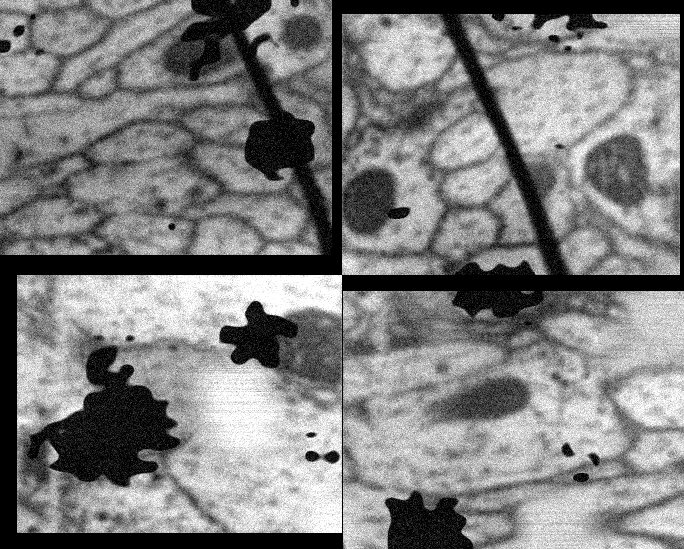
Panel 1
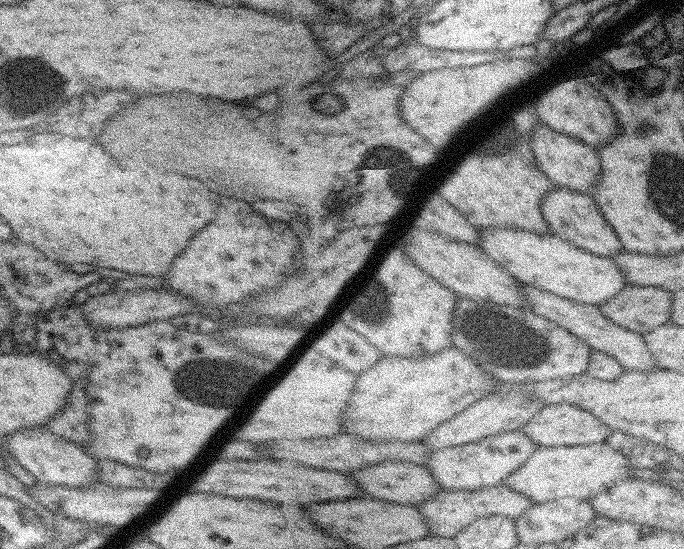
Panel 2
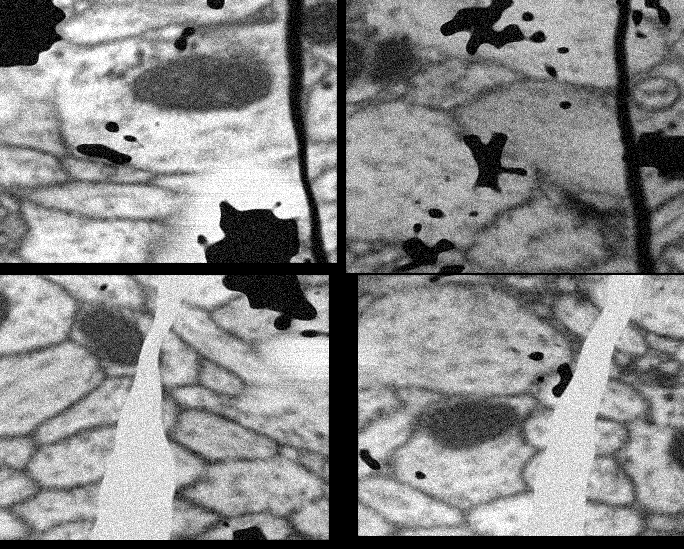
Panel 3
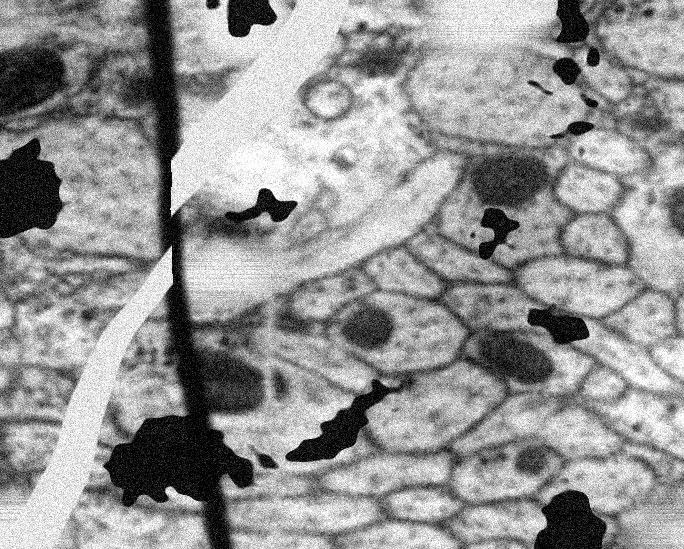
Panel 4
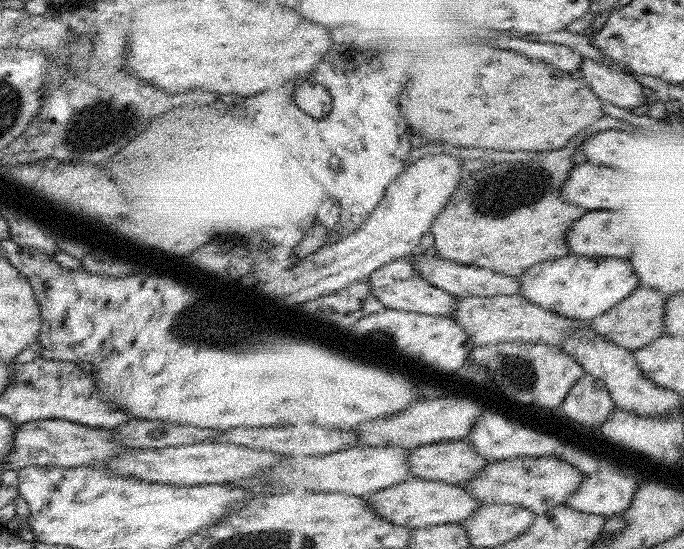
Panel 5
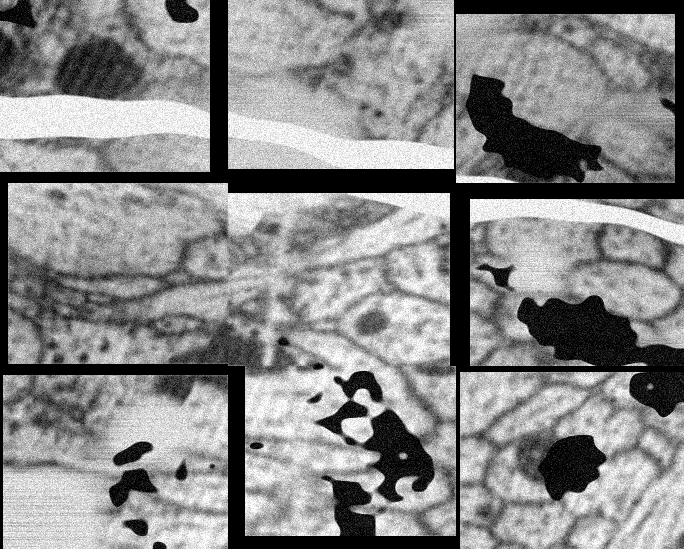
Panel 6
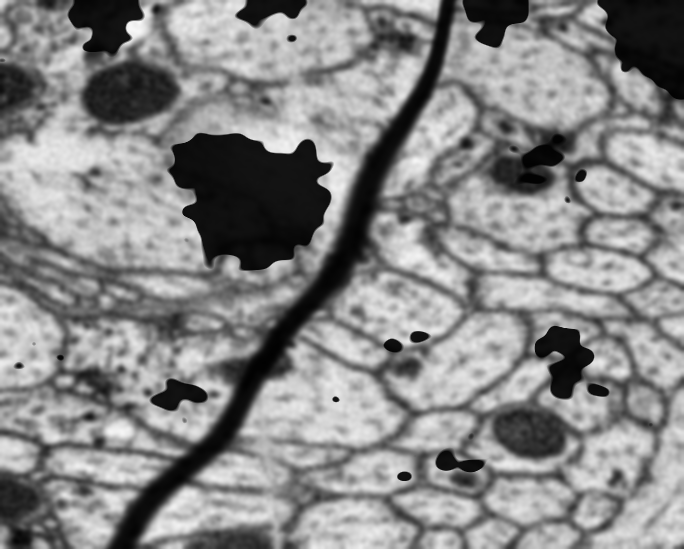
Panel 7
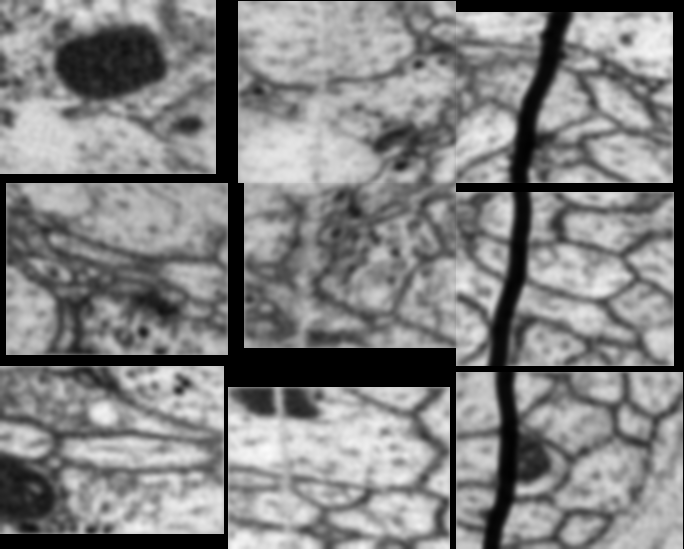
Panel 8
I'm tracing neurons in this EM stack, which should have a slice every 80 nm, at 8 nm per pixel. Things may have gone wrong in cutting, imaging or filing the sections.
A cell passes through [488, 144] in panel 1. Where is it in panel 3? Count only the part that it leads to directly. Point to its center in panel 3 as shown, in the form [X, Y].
[613, 399]

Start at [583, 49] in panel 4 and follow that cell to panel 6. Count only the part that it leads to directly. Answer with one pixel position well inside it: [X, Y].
[624, 68]

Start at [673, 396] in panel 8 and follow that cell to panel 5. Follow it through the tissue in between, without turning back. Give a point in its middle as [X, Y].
[631, 389]

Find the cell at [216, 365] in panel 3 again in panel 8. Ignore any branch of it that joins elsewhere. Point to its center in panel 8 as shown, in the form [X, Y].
[598, 376]

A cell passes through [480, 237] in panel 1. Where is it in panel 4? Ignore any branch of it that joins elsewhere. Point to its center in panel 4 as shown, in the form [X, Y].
[594, 236]

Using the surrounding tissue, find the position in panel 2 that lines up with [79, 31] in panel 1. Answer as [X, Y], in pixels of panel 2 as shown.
[615, 308]

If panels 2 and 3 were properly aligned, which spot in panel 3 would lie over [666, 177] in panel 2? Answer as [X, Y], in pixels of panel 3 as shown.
[680, 436]

